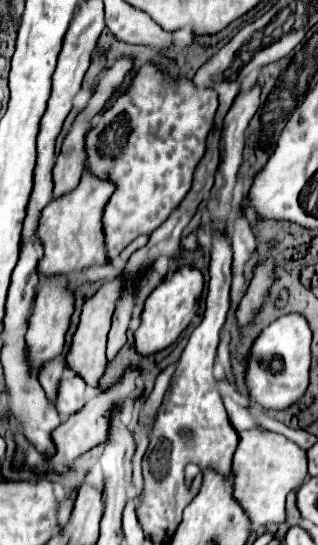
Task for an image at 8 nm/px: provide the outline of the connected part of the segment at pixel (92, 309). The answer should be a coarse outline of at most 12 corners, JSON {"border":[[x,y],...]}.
{"border":[[121,280],[85,302],[67,366],[97,393]]}

